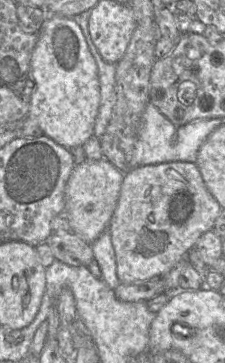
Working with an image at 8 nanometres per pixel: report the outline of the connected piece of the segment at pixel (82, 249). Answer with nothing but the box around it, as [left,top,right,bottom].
[49,232,94,266]

